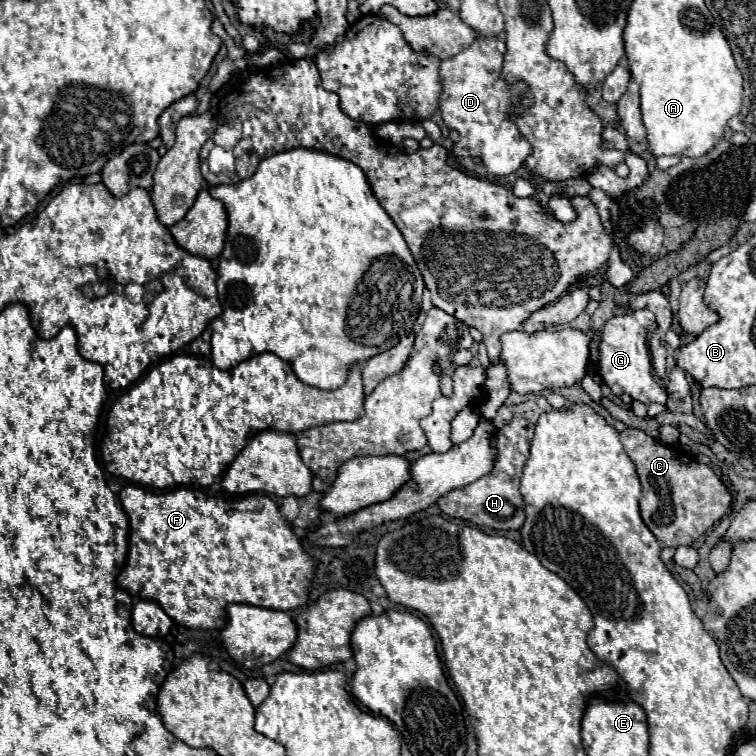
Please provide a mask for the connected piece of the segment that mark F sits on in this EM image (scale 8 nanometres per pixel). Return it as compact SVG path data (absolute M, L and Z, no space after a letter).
M128 485L120 491L120 503L130 523L130 545L126 565L116 577L116 585L132 597L140 595L140 599L156 601L178 625L190 629L220 629L224 625L224 609L230 603L290 611L308 601L314 561L302 549L290 523L280 515L268 495L224 499L188 487L146 491L138 485Z

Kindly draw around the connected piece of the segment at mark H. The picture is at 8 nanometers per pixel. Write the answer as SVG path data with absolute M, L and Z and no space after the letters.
M514 417L496 435L494 447L498 453L496 453L492 471L478 481L474 481L466 487L454 489L448 495L440 497L438 507L450 517L464 519L478 527L490 527L496 531L520 529L520 525L524 525L524 497L520 495L518 485L520 485L520 477L522 477L524 461L528 457L532 437L534 437L534 423L530 423L528 419L522 419L522 417Z

